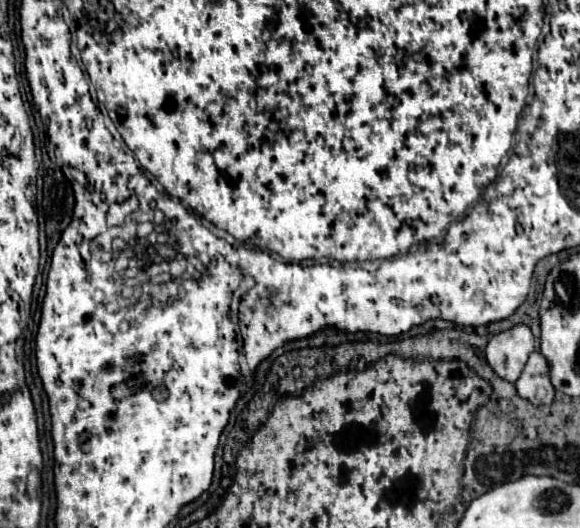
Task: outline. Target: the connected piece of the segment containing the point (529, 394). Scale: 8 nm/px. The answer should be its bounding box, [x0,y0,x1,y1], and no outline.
[515,352,555,406]

